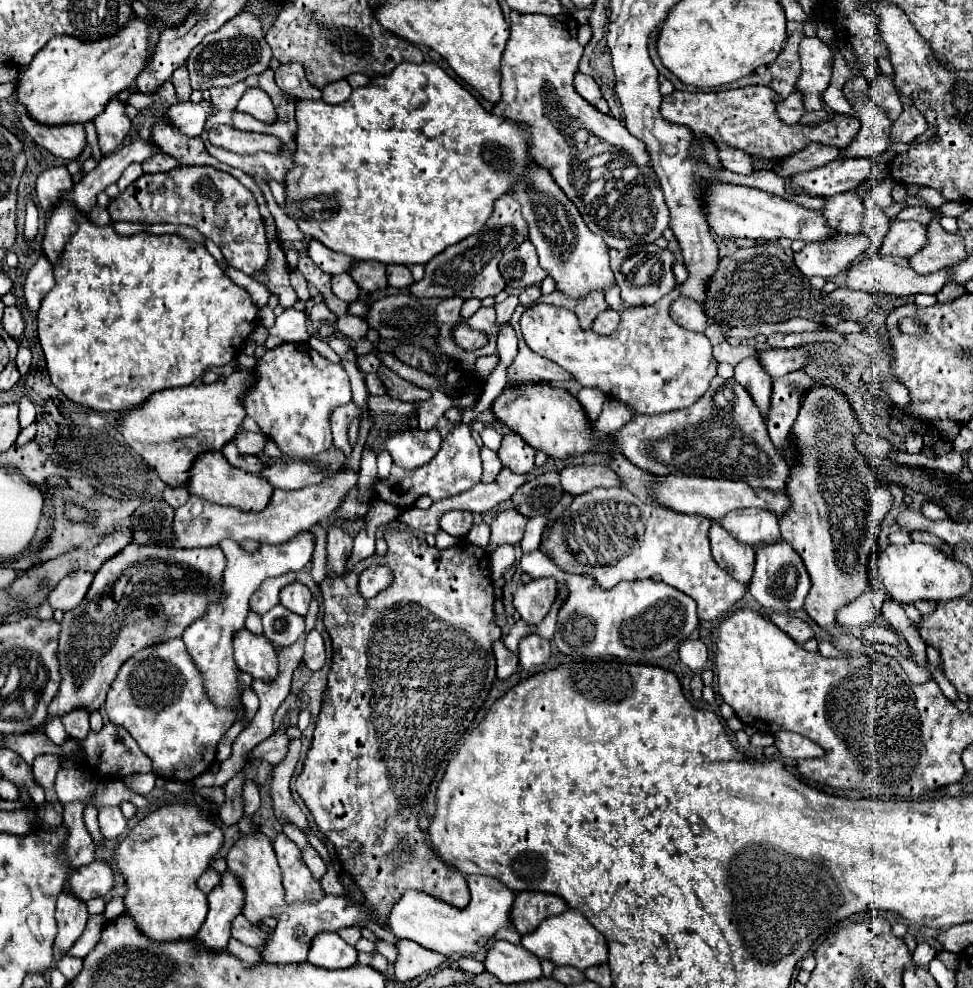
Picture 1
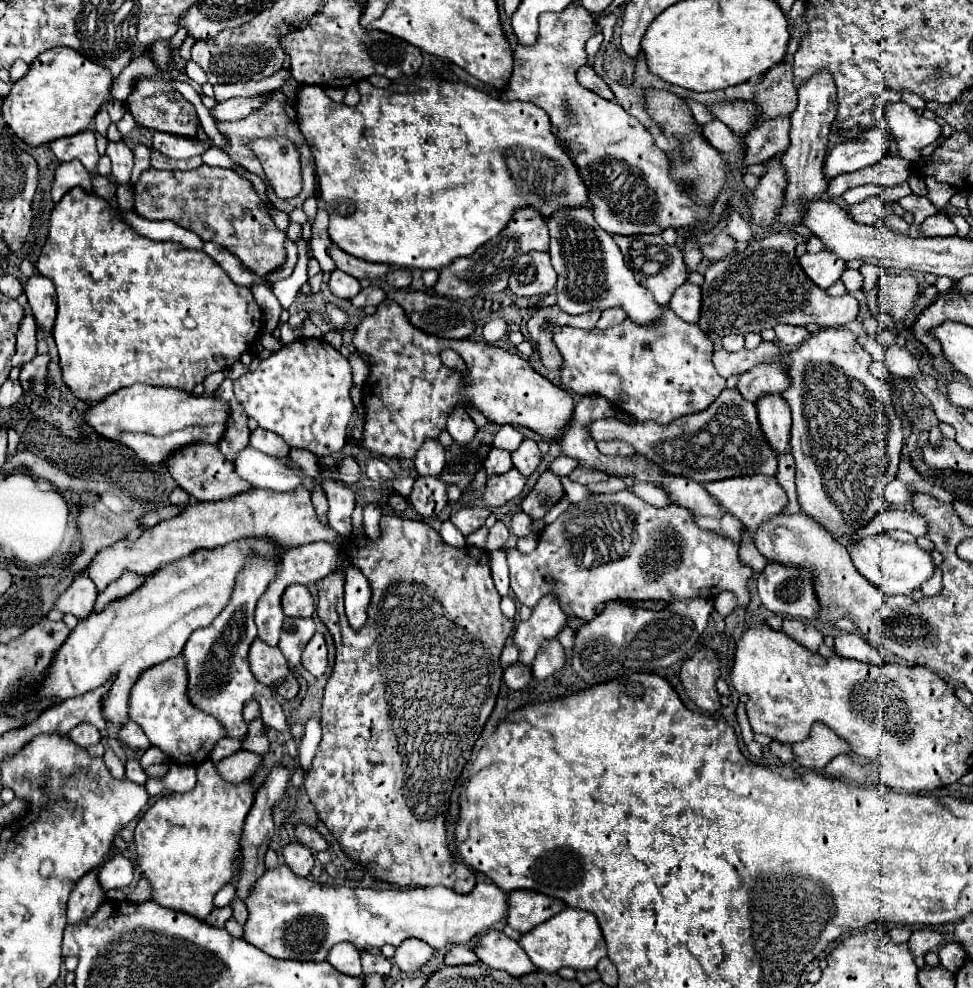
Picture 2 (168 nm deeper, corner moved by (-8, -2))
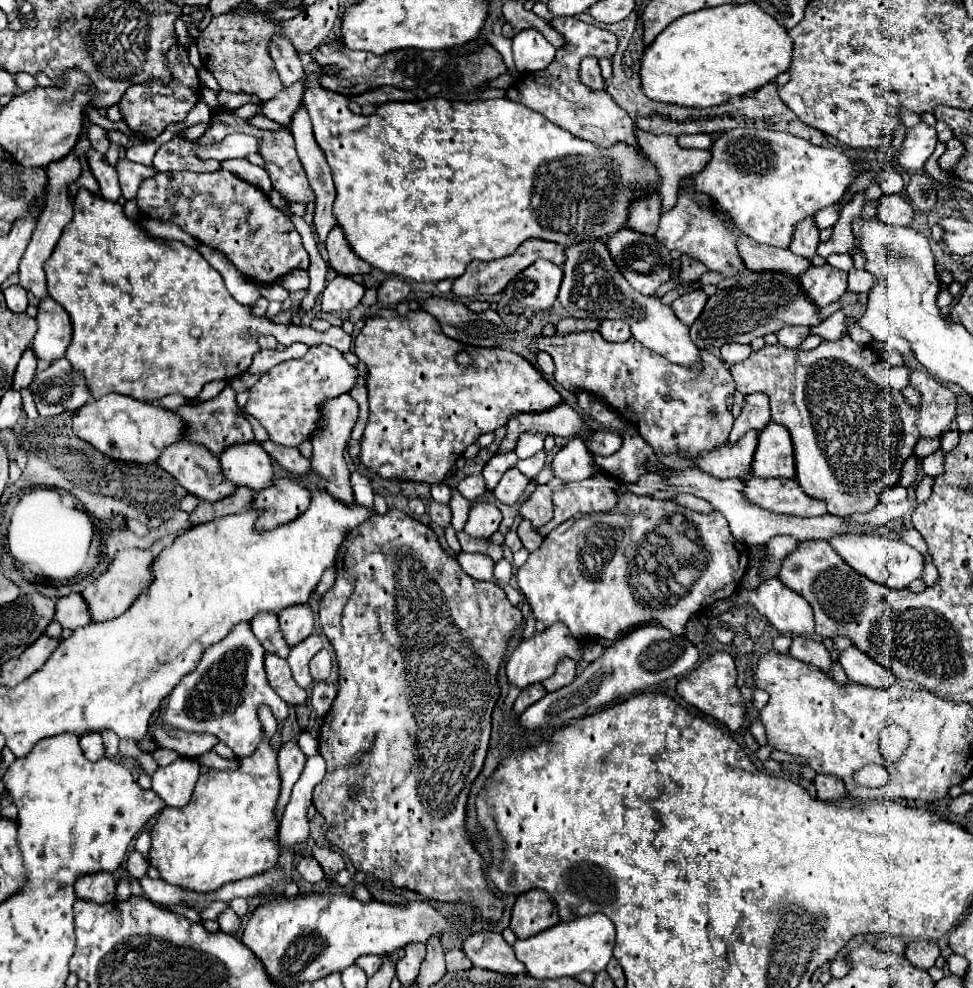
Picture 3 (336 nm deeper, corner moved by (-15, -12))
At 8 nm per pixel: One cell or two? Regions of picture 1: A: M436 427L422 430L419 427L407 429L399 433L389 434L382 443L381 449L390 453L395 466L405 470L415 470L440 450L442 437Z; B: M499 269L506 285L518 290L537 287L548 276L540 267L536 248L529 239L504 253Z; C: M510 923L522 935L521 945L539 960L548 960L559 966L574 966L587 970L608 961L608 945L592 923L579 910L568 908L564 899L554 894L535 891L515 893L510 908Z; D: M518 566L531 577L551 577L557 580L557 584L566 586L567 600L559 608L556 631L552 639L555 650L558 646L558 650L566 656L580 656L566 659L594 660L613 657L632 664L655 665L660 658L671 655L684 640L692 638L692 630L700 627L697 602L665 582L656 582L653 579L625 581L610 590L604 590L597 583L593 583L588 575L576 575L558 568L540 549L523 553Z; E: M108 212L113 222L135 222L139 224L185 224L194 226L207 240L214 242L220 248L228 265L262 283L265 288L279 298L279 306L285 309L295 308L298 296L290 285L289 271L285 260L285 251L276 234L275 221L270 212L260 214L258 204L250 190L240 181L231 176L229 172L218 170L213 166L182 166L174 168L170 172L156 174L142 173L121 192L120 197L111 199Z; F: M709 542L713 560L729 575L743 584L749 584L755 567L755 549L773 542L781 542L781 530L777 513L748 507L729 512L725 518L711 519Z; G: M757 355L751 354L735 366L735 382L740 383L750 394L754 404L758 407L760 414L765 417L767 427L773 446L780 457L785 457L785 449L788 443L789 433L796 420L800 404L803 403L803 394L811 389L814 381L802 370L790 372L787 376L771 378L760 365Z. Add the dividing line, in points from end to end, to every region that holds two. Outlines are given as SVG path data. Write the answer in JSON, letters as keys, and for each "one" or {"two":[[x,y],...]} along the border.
{"A":"one","B":"one","C":{"two":[[568,909],[556,915],[549,915],[534,930],[522,936]]},"D":"one","E":{"two":[[262,216],[268,243],[268,258],[264,267],[252,275]]},"F":{"two":[[719,519],[718,521],[739,541],[748,543],[755,548]]},"G":{"two":[[773,378],[768,411],[765,417]]}}

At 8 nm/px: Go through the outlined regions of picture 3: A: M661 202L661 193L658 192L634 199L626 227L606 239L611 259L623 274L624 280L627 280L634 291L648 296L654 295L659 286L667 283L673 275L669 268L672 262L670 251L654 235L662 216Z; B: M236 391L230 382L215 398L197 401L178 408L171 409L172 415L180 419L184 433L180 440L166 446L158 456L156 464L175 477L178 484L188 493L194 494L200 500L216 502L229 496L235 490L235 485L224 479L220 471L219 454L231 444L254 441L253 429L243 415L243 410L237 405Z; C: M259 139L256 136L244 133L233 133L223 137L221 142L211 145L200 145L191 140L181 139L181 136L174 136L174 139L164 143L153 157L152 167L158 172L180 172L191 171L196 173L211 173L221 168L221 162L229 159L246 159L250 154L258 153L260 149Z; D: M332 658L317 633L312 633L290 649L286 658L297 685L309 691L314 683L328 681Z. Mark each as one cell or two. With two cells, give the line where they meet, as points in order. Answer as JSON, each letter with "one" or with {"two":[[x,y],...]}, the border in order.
{"A":{"two":[[625,227],[639,231],[653,235]]},"B":{"two":[[181,438],[200,443],[218,456]]},"C":{"two":[[195,142],[193,151],[199,157],[214,158],[220,163]]},"D":{"two":[[323,646],[308,662],[308,672],[314,682]]}}

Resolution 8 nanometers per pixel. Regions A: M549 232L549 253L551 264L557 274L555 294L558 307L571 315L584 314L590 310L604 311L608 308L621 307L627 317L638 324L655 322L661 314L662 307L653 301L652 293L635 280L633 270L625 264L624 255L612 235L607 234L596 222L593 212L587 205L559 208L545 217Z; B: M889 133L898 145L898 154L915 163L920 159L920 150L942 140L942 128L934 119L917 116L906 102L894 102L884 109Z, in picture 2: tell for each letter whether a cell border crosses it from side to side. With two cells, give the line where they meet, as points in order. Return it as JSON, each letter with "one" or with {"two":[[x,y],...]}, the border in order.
{"A":"one","B":"one"}

